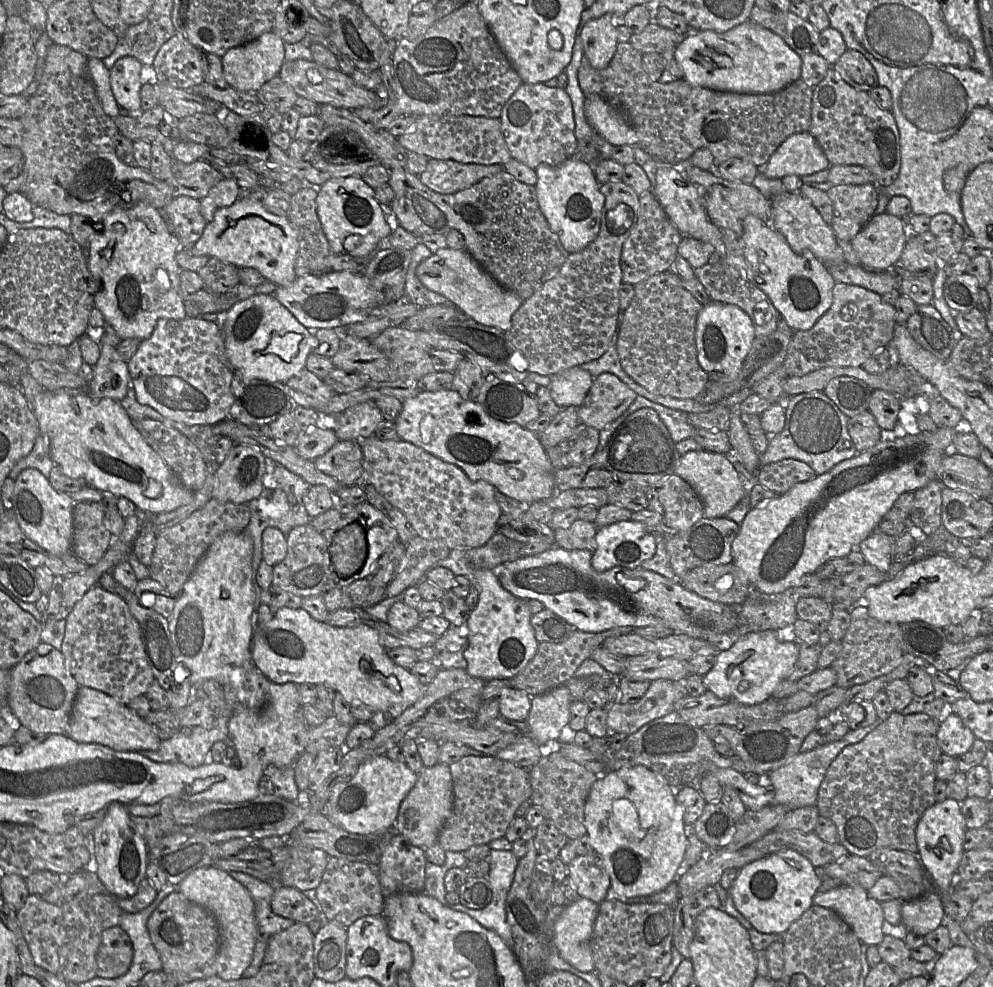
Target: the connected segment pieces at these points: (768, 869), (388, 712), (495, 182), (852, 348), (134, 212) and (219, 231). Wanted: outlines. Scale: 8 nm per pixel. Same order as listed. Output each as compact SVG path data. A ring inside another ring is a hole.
M787 849L741 868L728 892L736 909L757 931L783 935L813 905L820 886L821 878L811 862L795 850Z
M282 607L277 610L272 619L265 623L264 625L258 626L255 630L252 643L251 643L251 661L254 665L259 668L263 674L271 682L275 683L295 683L295 684L323 684L336 693L342 695L342 697L351 705L366 705L367 707L375 710L376 712L384 713L386 722L391 722L393 719L401 715L401 712L406 710L408 707L415 704L418 699L422 696L425 691L425 685L423 685L418 678L411 673L407 668L395 664L387 654L387 649L383 647L379 642L378 632L367 625L358 625L355 627L335 627L331 626L327 622L319 622L314 619L306 610L303 608L291 609L287 607Z
M318 104L316 114L319 118L321 118L326 125L336 125L346 129L351 130L355 134L357 134L365 144L370 148L370 150L378 157L380 164L382 164L387 173L388 173L388 184L391 186L394 196L390 205L392 206L393 213L397 223L402 226L404 229L419 237L423 234L441 234L445 235L448 231L454 229L458 230L464 238L465 241L465 251L470 254L470 256L490 275L492 276L500 285L503 287L512 290L515 292L522 301L528 299L533 295L533 293L538 290L546 281L553 278L567 259L569 253L563 247L562 243L560 242L558 236L551 230L545 216L543 215L542 211L539 208L537 195L535 186L527 185L515 179L511 174L507 173L506 171L500 171L492 176L486 177L476 184L472 185L471 187L458 191L453 194L440 194L430 190L427 186L425 186L419 179L419 177L413 173L411 173L407 169L406 165L406 153L410 152L405 150L397 141L397 138L392 136L387 129L375 129L375 127L370 122L365 122L358 118L352 110L346 108L340 108L333 106L331 104Z
M836 283L827 312L811 329L792 335L783 368L790 377L826 367L862 367L873 354L889 345L896 325L894 306L884 303L881 295L855 285Z
M137 203L129 208L114 209L102 222L103 233L84 248L84 253L88 270L96 281L94 305L103 314L106 324L111 325L120 338L134 338L141 342L151 336L159 319L187 318L180 295L181 268L176 260L181 244L167 227L162 212L146 203Z
M240 196L231 206L219 209L213 220L207 223L201 238L190 249L194 256L215 257L237 268L254 268L277 286L289 285L297 278L297 233L287 217L269 212L262 201Z

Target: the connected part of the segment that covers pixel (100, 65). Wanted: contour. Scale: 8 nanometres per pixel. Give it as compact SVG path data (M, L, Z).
M96 57L88 58L87 74L96 89L103 110L108 116L112 118L118 115L131 116L117 103L111 88L110 69L104 65L103 60Z

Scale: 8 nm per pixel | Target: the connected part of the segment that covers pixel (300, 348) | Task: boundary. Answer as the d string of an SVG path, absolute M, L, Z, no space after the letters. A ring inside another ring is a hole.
M253 295L220 314L227 359L234 373L246 379L285 383L305 369L307 357L317 347L314 331L303 326L272 295Z

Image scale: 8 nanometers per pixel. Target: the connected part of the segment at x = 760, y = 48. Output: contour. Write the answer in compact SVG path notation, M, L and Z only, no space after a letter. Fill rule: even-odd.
M749 19L722 33L694 30L674 47L674 56L685 80L713 90L775 93L801 78L802 58L779 35Z

